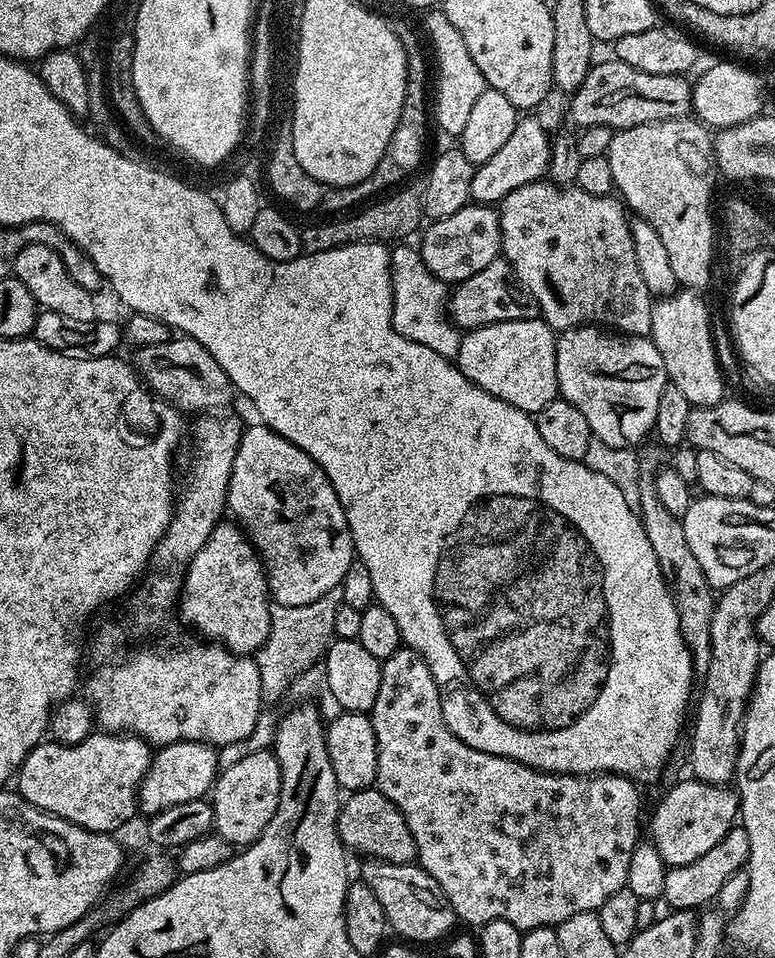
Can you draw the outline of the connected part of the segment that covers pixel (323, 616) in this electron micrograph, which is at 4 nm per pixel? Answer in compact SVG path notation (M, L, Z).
M340 588L330 590L330 594L322 594L318 602L310 602L306 606L272 604L272 625L268 640L254 656L262 682L260 698L265 705L278 703L287 694L288 688L290 692L309 668L323 661L324 653L336 635L334 614L338 614L338 606L343 604L344 595Z

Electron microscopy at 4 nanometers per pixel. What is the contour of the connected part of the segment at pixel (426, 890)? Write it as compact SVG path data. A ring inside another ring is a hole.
M368 862L368 864L364 868L364 876L362 876L362 883L366 886L370 886L370 890L374 890L374 898L378 898L378 903L382 905L382 910L386 914L386 918L388 919L388 927L394 933L397 932L397 937L403 938L408 942L417 942L416 940L436 940L439 936L444 936L448 931L451 930L452 924L455 925L457 923L456 913L453 912L452 907L450 906L450 902L446 898L446 894L442 894L442 886L438 886L438 882L434 882L434 878L430 878L430 874L426 874L424 869L417 866L415 863L410 864L386 864L383 862Z

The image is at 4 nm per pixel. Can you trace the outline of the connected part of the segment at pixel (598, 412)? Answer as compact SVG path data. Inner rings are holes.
M600 326L565 328L556 338L556 369L559 395L582 410L586 422L590 422L593 437L609 446L632 448L642 443L648 435L653 435L658 418L658 404L670 381L662 362L662 354L658 354L658 346L651 338L613 334Z

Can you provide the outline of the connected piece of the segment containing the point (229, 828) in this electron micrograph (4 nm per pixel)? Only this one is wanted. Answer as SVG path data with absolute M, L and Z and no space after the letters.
M275 751L248 754L230 769L221 771L212 785L210 803L215 835L226 838L233 846L253 844L266 830L270 818L280 805L282 774Z

